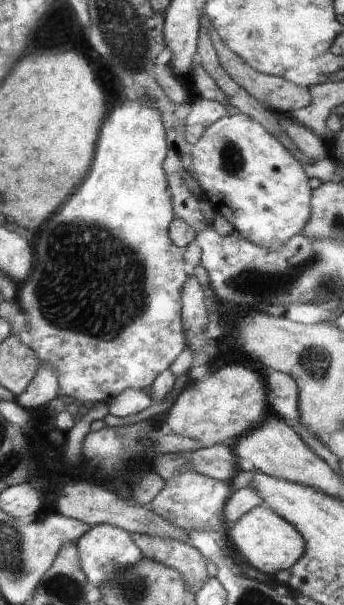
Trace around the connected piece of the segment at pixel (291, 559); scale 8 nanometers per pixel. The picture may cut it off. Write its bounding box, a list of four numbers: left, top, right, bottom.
[227,504,306,577]

